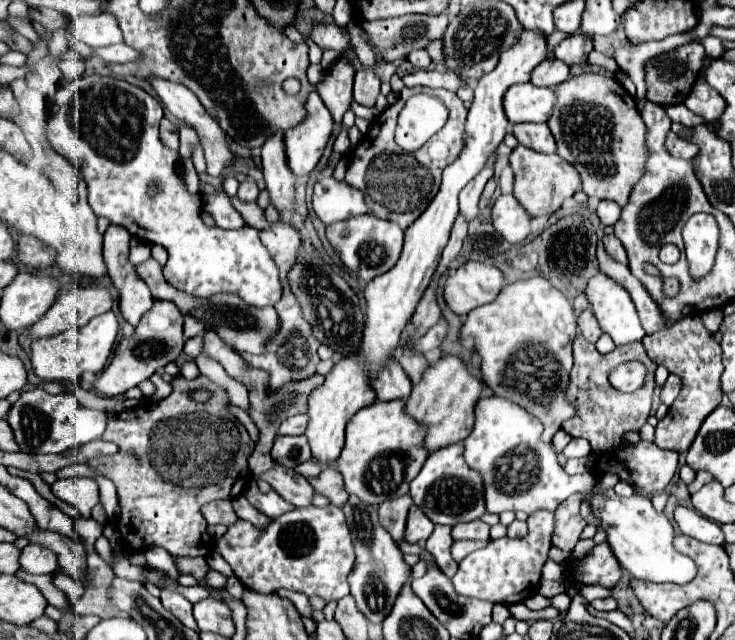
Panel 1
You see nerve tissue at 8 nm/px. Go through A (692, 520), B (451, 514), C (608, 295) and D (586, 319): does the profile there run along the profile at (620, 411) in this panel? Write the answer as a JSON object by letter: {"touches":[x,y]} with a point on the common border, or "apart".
{"A":"apart","B":"apart","C":{"touches":[629,342]},"D":{"touches":[586,338]}}

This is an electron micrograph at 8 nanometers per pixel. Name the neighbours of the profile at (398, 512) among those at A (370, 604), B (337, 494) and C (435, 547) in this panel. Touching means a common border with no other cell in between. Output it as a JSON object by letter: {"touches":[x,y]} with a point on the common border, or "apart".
{"A":{"touches":[385,528]},"B":"apart","C":"apart"}

